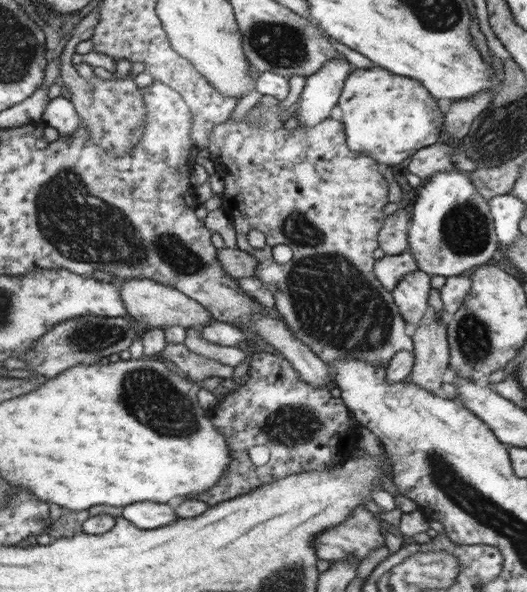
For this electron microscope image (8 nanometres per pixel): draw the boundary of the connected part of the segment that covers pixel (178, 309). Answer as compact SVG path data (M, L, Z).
M130 278L123 280L120 283L120 288L127 315L145 326L145 329L165 329L169 326L182 326L184 329L187 327L204 328L214 322L209 309L204 308L198 301L187 297L185 293L178 292L178 289L160 284L158 281Z

